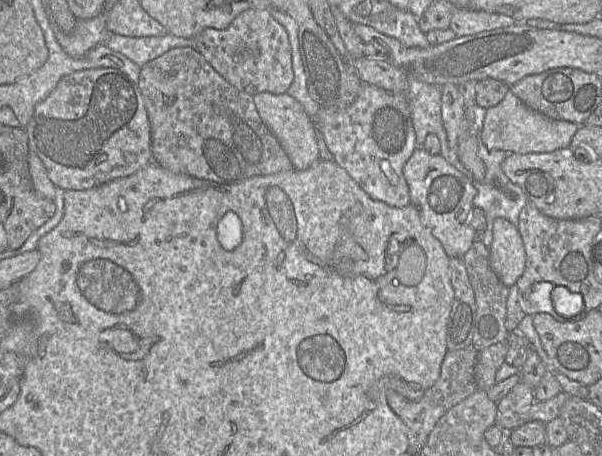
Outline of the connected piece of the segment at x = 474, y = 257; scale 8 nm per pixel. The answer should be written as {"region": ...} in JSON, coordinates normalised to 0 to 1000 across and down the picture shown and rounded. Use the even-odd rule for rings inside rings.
{"region":[[[789,526],[767,570],[776,590],[791,658],[789,728],[784,757],[797,772],[817,754],[842,746],[847,732],[839,713],[846,629],[839,627],[817,592],[812,544],[801,531]]]}

